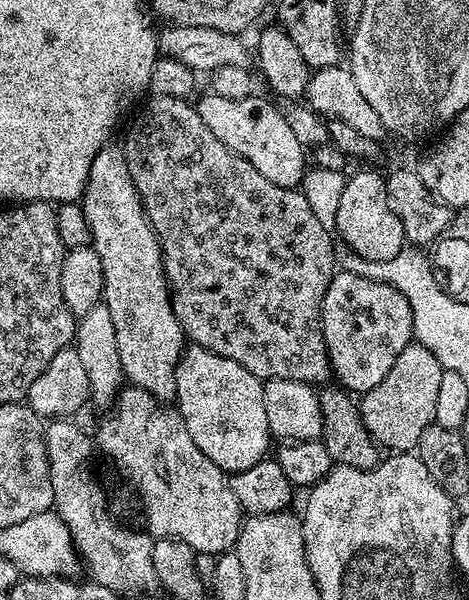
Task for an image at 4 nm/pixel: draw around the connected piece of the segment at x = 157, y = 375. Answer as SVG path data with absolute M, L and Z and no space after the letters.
M109 143L101 151L97 151L97 159L93 159L93 167L89 167L89 179L83 188L81 206L84 211L88 230L91 233L90 246L97 251L101 259L101 271L103 272L103 300L102 304L109 307L109 315L113 315L113 331L117 331L117 355L121 355L121 367L124 378L130 384L139 389L144 389L149 395L155 397L160 403L171 403L175 399L175 368L183 355L185 338L181 323L177 323L177 315L171 306L171 291L167 288L167 277L163 274L163 252L159 246L153 227L147 222L147 216L143 214L143 204L137 195L137 187L133 187L133 175L129 175L129 167L125 163L125 155L118 144Z

